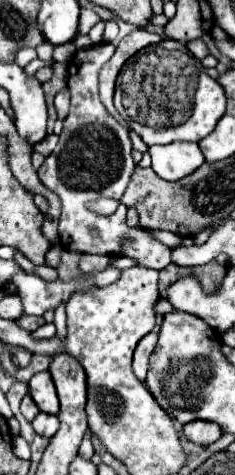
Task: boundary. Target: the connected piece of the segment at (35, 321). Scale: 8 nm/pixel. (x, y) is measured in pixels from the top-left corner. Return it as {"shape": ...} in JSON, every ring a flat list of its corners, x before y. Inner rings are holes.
{"shape":[[24,314,24,316,20,316,16,322,18,322,18,326,20,326,20,328,24,328,24,330,38,330,38,328,44,324,44,318]]}

